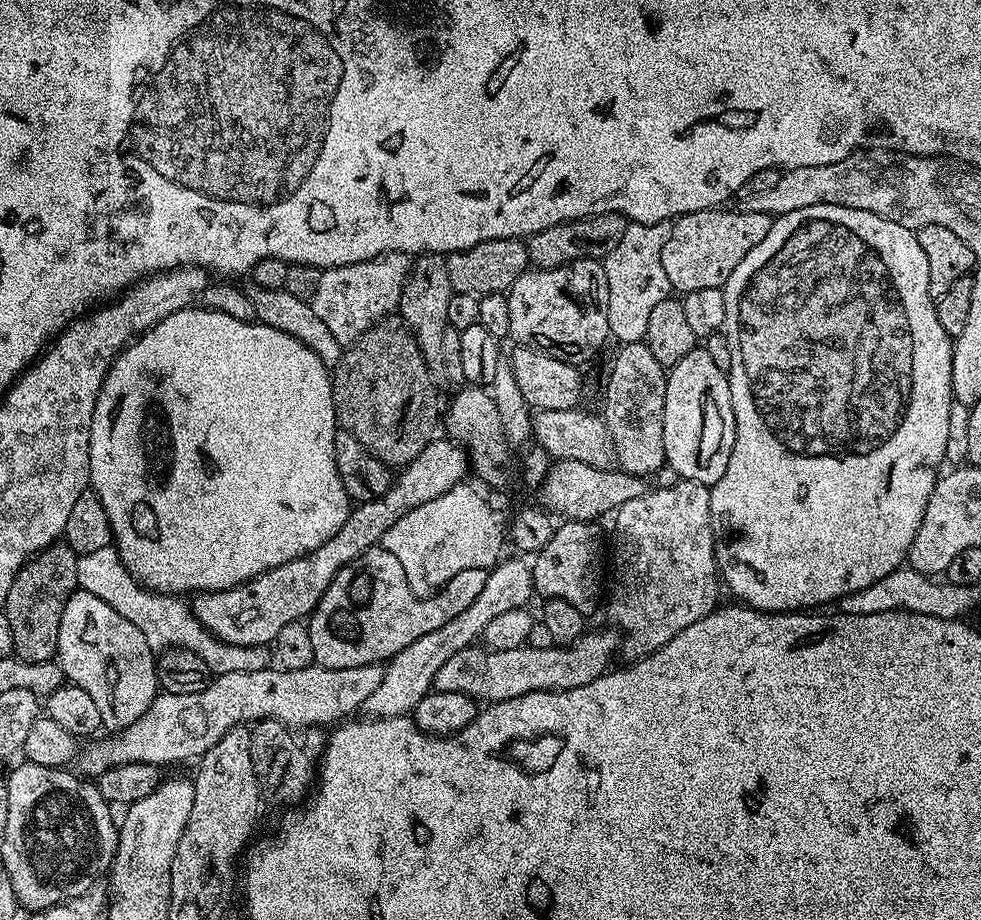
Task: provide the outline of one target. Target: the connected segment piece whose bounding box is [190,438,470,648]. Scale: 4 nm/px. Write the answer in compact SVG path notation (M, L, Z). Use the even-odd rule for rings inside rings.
M451 438L440 439L432 439L418 458L399 469L386 494L377 500L356 504L349 511L346 522L342 522L342 530L338 530L330 542L322 542L318 550L282 566L274 566L233 588L195 593L190 600L190 609L198 622L224 644L259 648L271 645L282 626L290 626L290 622L303 621L311 616L330 582L334 582L338 570L357 560L366 550L377 547L386 530L390 530L398 518L410 514L410 510L418 510L418 506L426 506L426 502L432 502L438 494L446 494L446 490L465 479L464 475L469 475L469 456L464 448Z

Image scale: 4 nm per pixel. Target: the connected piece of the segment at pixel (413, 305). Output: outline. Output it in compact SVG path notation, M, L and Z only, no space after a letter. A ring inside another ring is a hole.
M420 254L413 259L412 267L408 269L408 281L402 290L398 316L411 330L418 342L418 350L433 374L443 373L444 370L442 341L449 328L446 314L450 310L452 293L450 274L446 274L446 259L443 255Z

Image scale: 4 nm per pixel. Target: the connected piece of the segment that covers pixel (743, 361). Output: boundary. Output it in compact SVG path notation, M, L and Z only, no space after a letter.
M806 206L806 210L794 210L785 216L773 219L770 230L742 262L734 269L734 274L723 286L726 298L726 322L723 331L730 342L730 370L726 373L730 394L732 395L732 409L736 423L736 441L734 450L730 454L730 462L726 466L726 474L717 484L710 488L710 518L712 519L712 533L716 536L716 567L723 583L737 596L737 601L743 602L747 607L757 608L760 612L798 612L801 610L816 610L819 604L839 602L844 596L854 594L855 591L865 590L871 583L885 578L896 568L907 561L908 551L914 542L914 534L918 526L922 526L922 514L926 514L926 502L934 490L941 471L940 464L945 463L946 434L949 433L950 408L952 398L952 346L953 341L946 330L942 328L936 317L934 298L928 293L928 271L926 270L926 254L922 246L918 246L918 238L913 229L898 226L898 222L890 222L886 218L878 218L878 214L870 214L866 210L854 210L846 206Z

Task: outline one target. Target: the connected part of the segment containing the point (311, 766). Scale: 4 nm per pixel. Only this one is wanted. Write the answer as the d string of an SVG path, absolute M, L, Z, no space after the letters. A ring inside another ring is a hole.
M261 720L251 725L250 758L254 762L256 777L265 797L276 804L296 806L309 795L318 776L318 765L324 755L326 736L319 727L303 729L297 735L291 728L286 728L276 720Z

